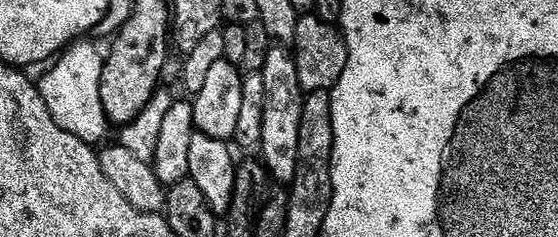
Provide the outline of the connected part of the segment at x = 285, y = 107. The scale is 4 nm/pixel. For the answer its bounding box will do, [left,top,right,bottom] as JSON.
[259,46,306,185]

